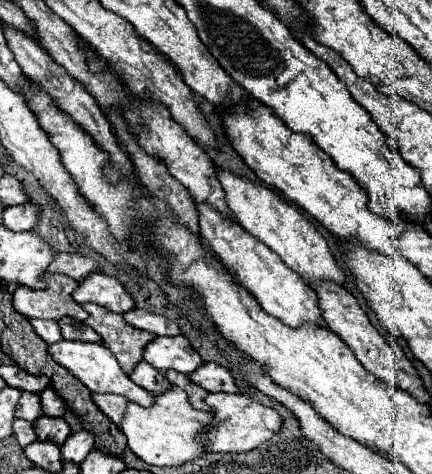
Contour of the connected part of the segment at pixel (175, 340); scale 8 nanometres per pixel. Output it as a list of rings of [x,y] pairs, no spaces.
[[[155,336],[145,346],[143,358],[157,370],[177,370],[183,374],[203,364],[185,336]]]

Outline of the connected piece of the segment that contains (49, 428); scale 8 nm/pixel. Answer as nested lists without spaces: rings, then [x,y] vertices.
[[[41,416],[35,422],[35,434],[39,440],[49,440],[57,446],[61,446],[65,442],[65,438],[69,436],[69,426],[63,418],[49,418],[49,416]]]

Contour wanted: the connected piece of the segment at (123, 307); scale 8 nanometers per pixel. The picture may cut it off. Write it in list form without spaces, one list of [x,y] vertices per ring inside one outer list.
[[[99,272],[89,274],[77,282],[73,300],[79,304],[93,302],[117,314],[133,308],[133,300],[127,294],[127,290],[113,276],[105,276]]]

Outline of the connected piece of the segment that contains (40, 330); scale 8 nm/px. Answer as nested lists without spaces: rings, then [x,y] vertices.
[[[33,318],[33,320],[31,320],[31,326],[35,328],[35,332],[37,332],[47,344],[53,344],[53,342],[61,340],[61,332],[59,332],[55,320],[37,320],[37,318]]]

